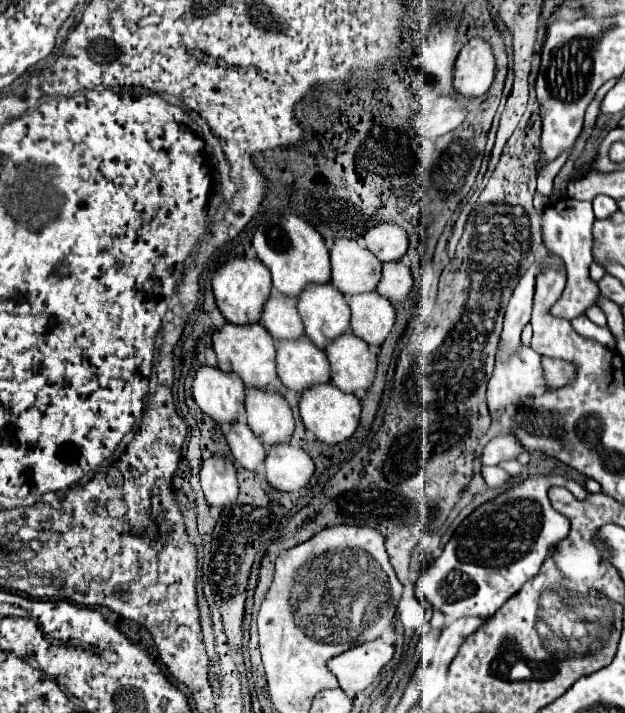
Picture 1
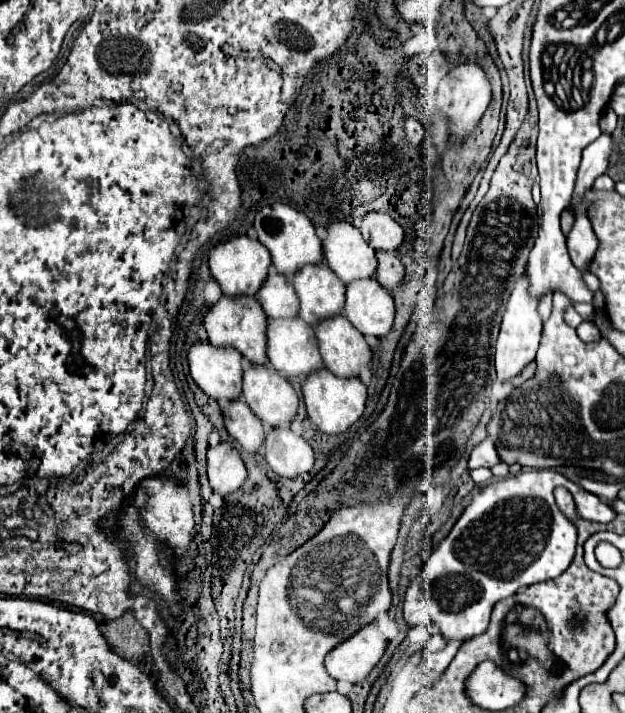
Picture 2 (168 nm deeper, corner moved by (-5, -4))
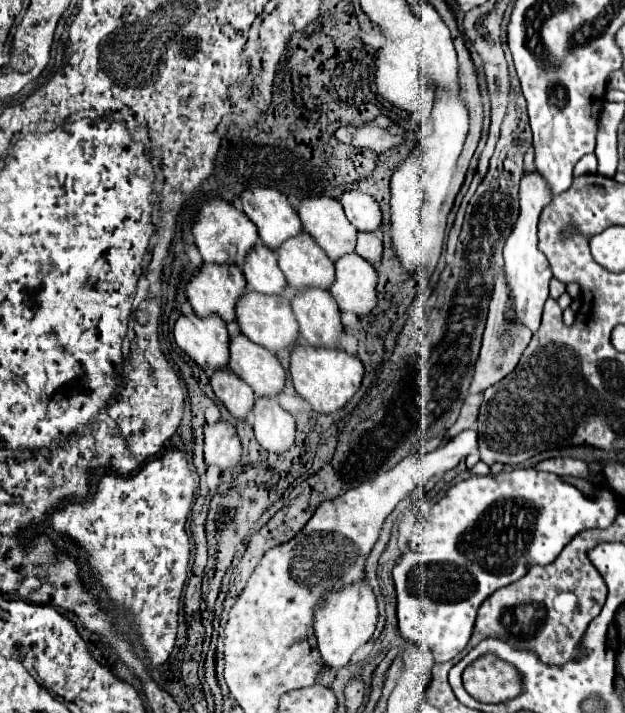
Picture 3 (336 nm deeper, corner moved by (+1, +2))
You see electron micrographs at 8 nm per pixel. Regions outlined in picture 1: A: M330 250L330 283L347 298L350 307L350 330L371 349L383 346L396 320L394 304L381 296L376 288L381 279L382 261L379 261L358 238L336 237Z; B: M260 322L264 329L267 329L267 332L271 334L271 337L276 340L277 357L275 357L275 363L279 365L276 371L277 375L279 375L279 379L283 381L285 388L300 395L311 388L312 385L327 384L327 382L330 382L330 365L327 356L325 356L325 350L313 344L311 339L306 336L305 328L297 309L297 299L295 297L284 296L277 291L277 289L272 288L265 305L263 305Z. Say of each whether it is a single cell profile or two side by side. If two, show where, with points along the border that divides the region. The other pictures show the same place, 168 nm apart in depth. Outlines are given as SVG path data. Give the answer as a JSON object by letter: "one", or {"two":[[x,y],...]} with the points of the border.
{"A":{"two":[[375,290],[355,293],[347,299]]},"B":{"two":[[304,334],[290,339],[276,340]]}}

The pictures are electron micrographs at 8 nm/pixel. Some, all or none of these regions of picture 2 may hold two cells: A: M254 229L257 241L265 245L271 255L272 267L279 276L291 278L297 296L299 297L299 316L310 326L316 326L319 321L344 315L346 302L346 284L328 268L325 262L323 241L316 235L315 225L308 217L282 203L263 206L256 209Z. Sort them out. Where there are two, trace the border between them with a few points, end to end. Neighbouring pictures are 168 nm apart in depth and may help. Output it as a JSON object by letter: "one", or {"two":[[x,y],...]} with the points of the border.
{"A":{"two":[[324,262],[305,264],[293,278]]}}

